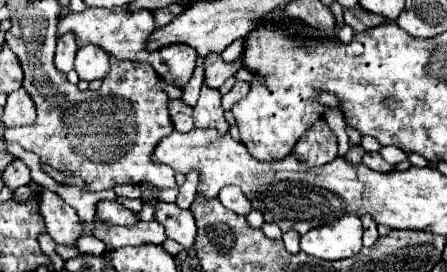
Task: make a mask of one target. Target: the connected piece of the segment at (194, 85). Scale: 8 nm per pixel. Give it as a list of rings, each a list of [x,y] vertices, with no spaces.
[[[197,59],[197,65],[195,65],[195,71],[193,71],[193,77],[189,79],[189,83],[187,83],[185,89],[183,89],[183,101],[185,101],[187,105],[193,107],[193,105],[197,103],[201,83],[203,83],[203,59]]]

